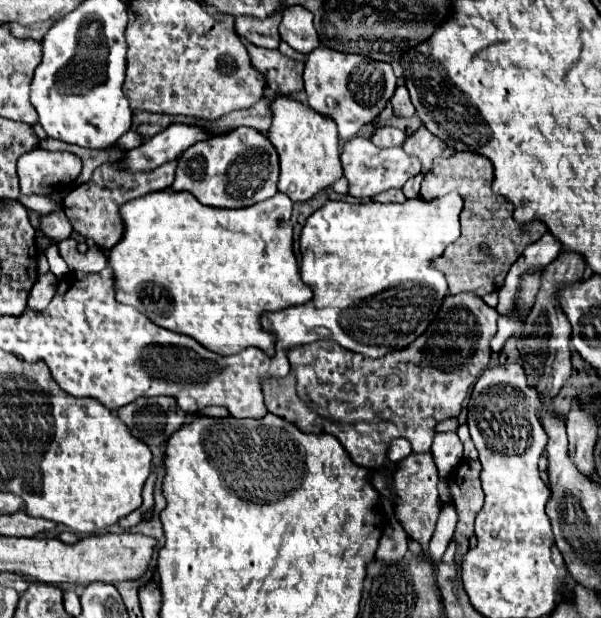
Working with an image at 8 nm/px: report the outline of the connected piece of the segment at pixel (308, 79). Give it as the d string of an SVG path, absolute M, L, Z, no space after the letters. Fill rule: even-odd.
M317 47L305 61L305 93L307 105L317 113L335 121L339 137L349 141L361 133L387 107L397 87L397 77L389 63L373 61L361 55L345 55L327 47Z

